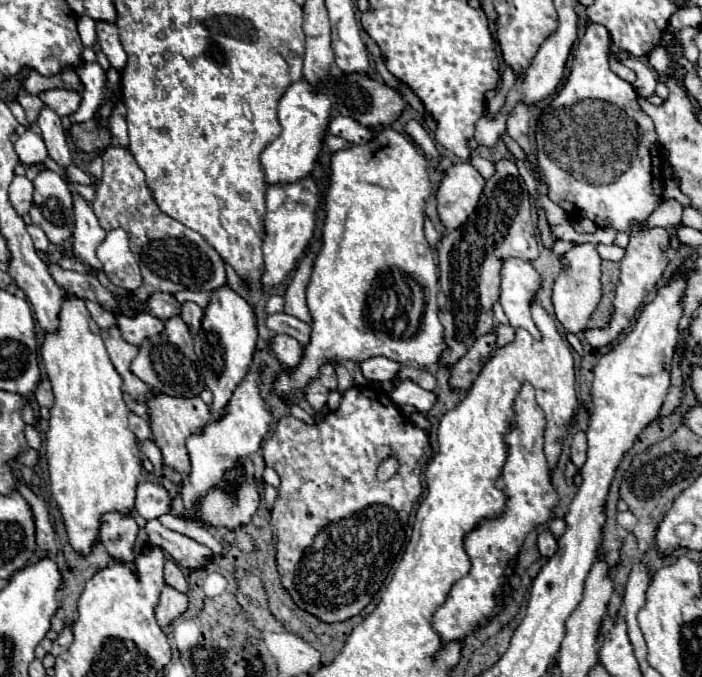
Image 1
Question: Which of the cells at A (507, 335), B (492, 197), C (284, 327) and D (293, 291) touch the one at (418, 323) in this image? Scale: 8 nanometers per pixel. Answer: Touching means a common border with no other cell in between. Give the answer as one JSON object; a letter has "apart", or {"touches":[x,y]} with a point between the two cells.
{"A":"apart","B":{"touches":[443,335]},"C":{"touches":[310,335]},"D":{"touches":[309,279]}}

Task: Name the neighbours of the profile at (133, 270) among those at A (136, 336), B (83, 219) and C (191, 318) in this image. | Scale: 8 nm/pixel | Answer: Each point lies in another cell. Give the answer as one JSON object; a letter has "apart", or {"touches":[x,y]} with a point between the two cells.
{"A":"apart","B":{"touches":[96,252]},"C":"apart"}

